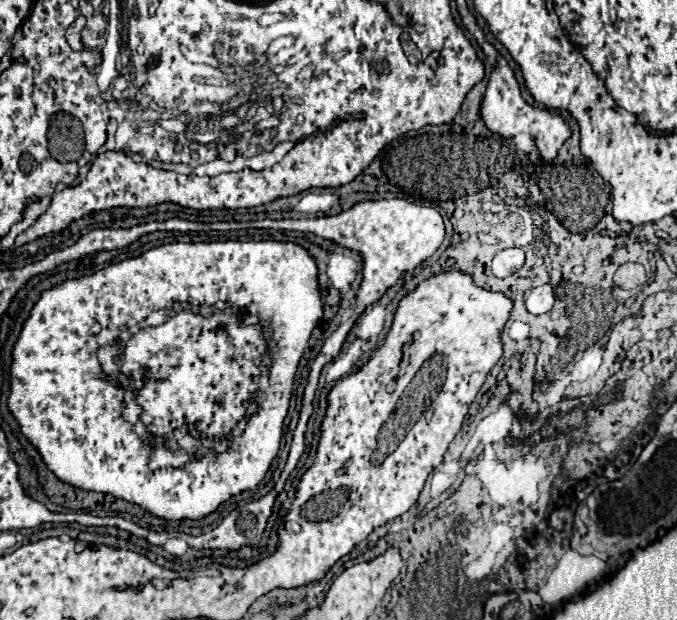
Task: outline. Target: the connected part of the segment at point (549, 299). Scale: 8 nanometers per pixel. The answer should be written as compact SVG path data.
M550 284L540 285L536 289L530 291L528 299L526 299L526 309L530 311L550 311L552 305L554 305L554 289L550 287Z

